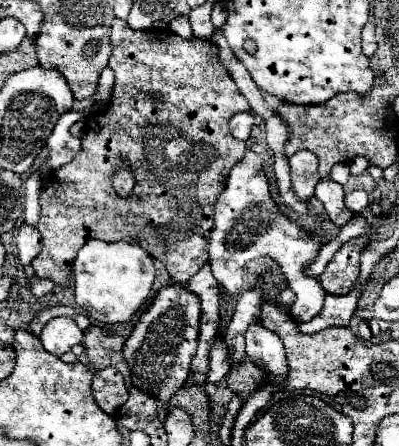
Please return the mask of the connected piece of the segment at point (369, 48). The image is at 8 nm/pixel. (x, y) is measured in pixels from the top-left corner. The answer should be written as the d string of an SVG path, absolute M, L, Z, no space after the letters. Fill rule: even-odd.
M368 21L362 29L362 53L370 57L376 51L376 39L374 39L374 23Z

